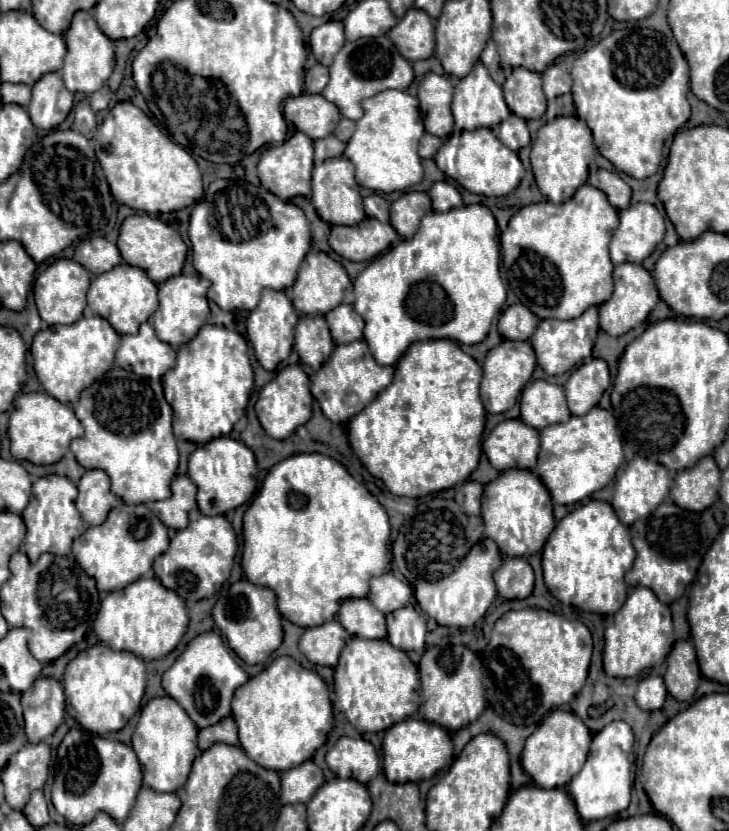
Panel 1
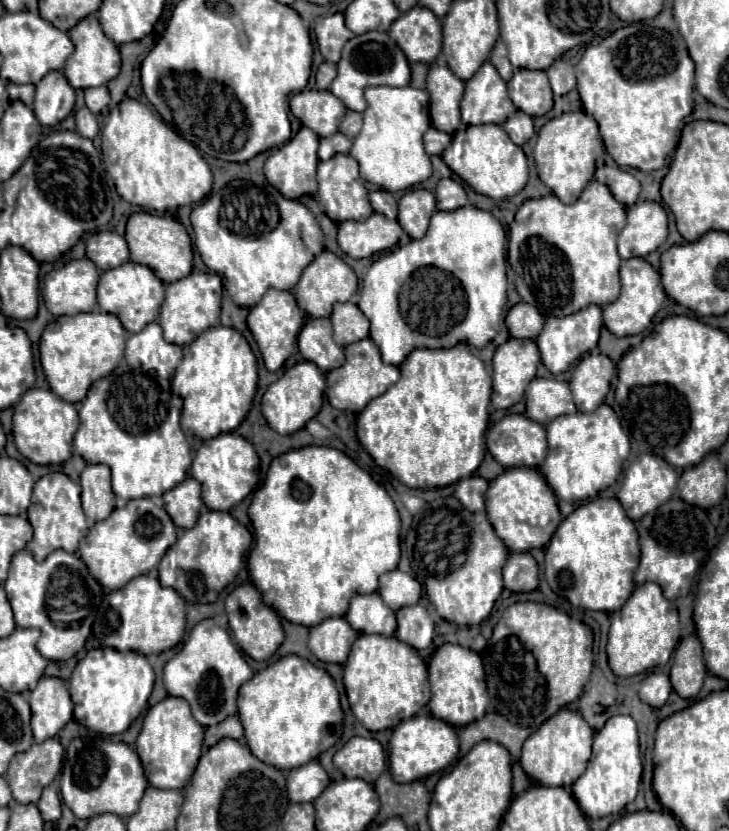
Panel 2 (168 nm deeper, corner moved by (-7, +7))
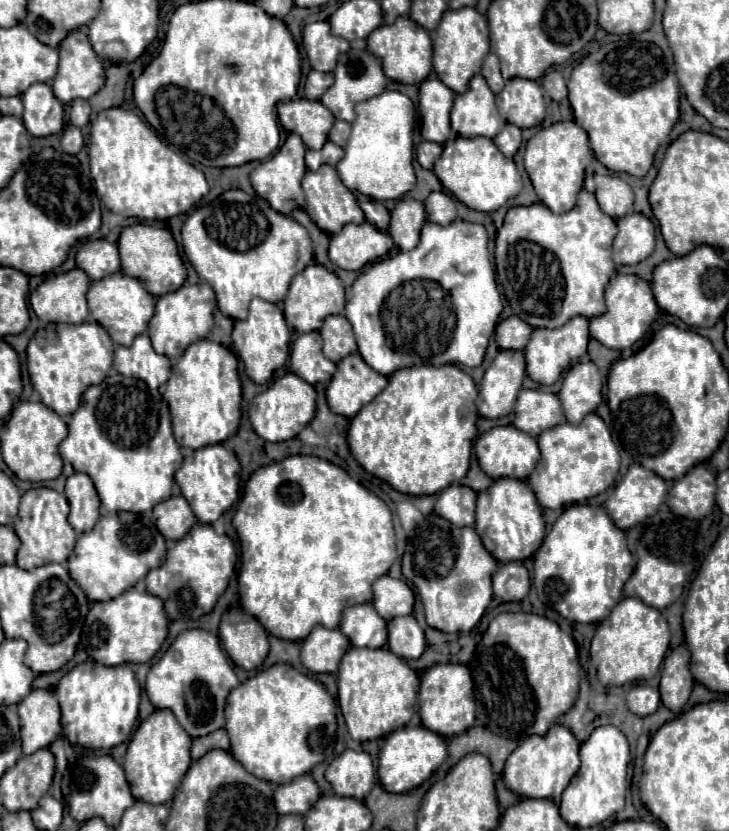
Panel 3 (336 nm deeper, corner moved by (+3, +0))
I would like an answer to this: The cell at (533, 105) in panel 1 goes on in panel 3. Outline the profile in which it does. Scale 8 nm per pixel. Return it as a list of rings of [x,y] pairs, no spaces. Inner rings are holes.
[[[510,79],[502,93],[496,95],[496,105],[502,119],[520,129],[542,123],[546,115],[542,87],[530,79]]]

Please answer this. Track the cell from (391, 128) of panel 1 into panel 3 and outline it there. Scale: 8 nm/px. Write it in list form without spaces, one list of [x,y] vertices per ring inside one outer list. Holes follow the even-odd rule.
[[[384,91],[356,105],[356,121],[352,135],[344,147],[346,155],[336,165],[344,185],[350,191],[360,191],[372,199],[400,199],[414,189],[414,119],[416,109],[410,97],[398,91]]]

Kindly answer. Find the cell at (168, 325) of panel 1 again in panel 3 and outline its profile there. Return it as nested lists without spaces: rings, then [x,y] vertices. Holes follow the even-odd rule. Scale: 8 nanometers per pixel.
[[[200,281],[196,285],[184,283],[178,291],[158,297],[156,313],[148,323],[148,335],[152,339],[154,351],[168,357],[180,357],[190,343],[208,337],[214,323],[214,317],[212,317],[214,307],[216,307],[216,297],[212,287],[206,281]]]

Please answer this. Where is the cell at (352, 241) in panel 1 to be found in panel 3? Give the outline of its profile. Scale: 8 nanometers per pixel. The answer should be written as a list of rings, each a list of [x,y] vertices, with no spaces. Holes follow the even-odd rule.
[[[370,223],[344,225],[340,233],[330,237],[328,255],[340,269],[358,271],[366,263],[384,257],[392,249],[394,241],[388,233],[376,229]]]

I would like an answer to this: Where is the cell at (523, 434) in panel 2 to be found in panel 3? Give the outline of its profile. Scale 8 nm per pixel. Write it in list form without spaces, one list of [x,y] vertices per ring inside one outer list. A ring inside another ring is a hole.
[[[514,425],[492,427],[484,435],[480,435],[480,439],[476,439],[474,451],[476,451],[476,457],[478,457],[478,463],[480,463],[482,471],[488,473],[494,479],[498,479],[498,477],[526,479],[534,471],[534,467],[536,467],[536,463],[540,459],[540,451],[538,451],[536,439],[530,437],[528,433],[516,429]]]

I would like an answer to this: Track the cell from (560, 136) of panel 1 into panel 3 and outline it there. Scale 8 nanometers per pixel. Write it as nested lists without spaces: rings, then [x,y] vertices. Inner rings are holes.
[[[574,121],[554,123],[540,129],[526,143],[524,167],[536,187],[538,199],[554,213],[570,211],[576,205],[576,195],[584,185],[584,157],[590,155],[590,143],[586,131]]]

